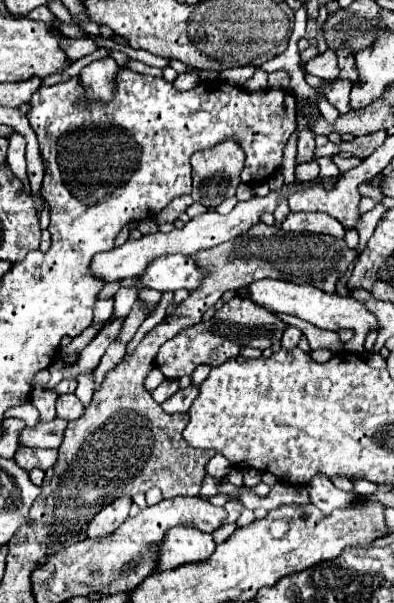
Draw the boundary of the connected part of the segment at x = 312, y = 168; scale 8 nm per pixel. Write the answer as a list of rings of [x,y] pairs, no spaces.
[[[315,161],[297,165],[295,169],[295,177],[299,177],[299,181],[311,181],[311,177],[317,177],[317,175],[319,175],[319,165]]]

